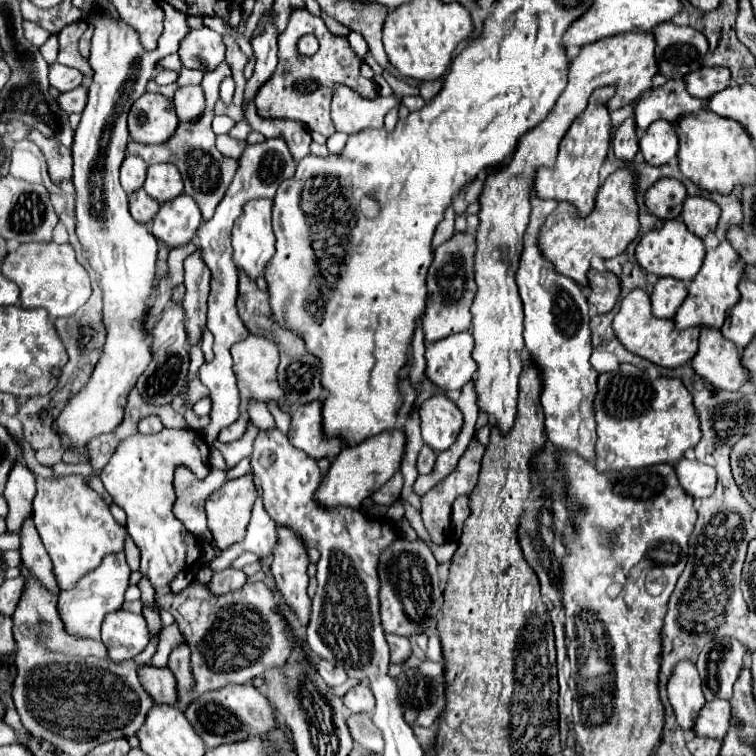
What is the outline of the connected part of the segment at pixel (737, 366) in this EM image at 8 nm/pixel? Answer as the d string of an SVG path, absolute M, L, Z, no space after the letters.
M704 327L700 333L700 349L692 359L694 371L718 389L738 391L750 381L750 373L742 365L742 353L736 345L722 337L720 329Z

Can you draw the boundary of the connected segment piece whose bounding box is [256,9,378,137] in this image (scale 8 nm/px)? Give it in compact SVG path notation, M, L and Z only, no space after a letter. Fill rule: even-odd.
M306 9L294 11L284 33L278 37L278 69L272 73L256 93L256 109L264 119L292 119L304 123L310 131L318 131L330 137L336 129L330 123L330 87L334 83L344 83L358 91L366 99L378 95L376 85L360 75L360 59L352 53L346 37L332 37L320 17L312 17ZM312 33L320 41L320 49L312 57L304 57L296 51L296 43L302 35Z

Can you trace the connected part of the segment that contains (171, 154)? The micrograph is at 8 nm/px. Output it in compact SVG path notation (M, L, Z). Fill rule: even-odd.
M220 63L216 69L205 73L201 83L204 91L206 108L202 113L202 117L198 121L190 121L190 123L180 123L176 133L172 135L172 141L166 141L164 145L140 145L130 141L128 143L128 153L130 155L138 155L144 157L144 161L148 165L154 163L172 163L180 169L180 175L184 179L184 193L190 195L200 211L202 211L202 219L208 221L216 209L216 205L222 201L228 185L232 183L232 177L236 175L238 169L238 161L224 157L218 149L216 149L216 135L212 131L212 119L214 119L214 103L218 99L218 87L222 83L222 79L226 79L230 75L230 67L228 63Z

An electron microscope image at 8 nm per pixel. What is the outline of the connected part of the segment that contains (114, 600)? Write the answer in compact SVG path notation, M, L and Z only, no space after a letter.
M118 551L116 557L104 557L100 567L88 571L72 589L62 591L58 597L58 611L62 621L66 623L70 633L90 637L90 639L100 639L100 623L106 613L116 611L124 603L124 591L128 587L128 577L130 577L130 567L126 565L124 551Z

